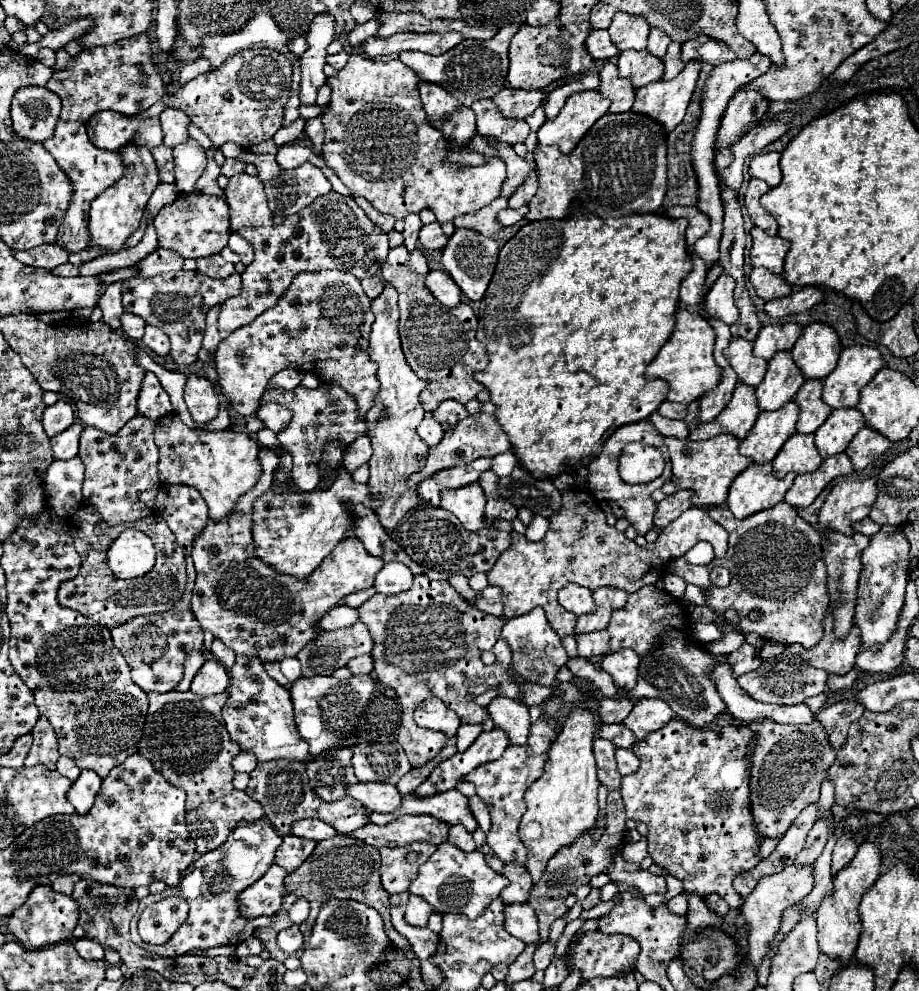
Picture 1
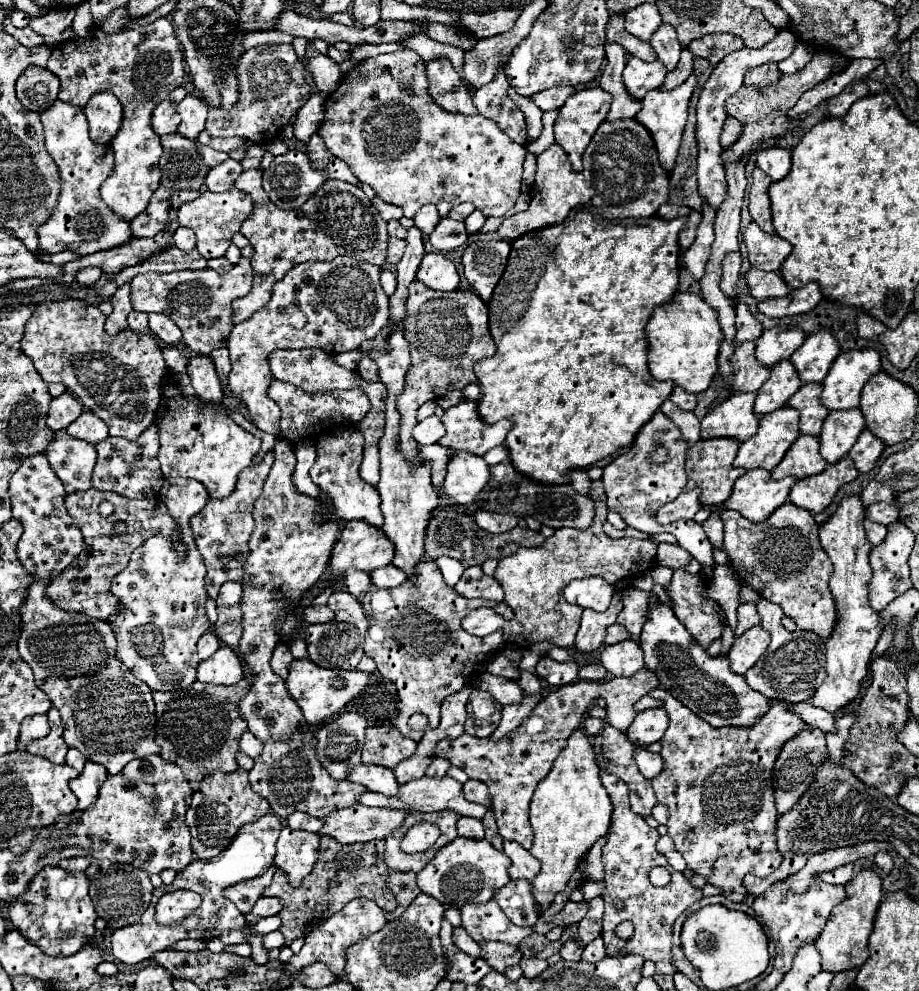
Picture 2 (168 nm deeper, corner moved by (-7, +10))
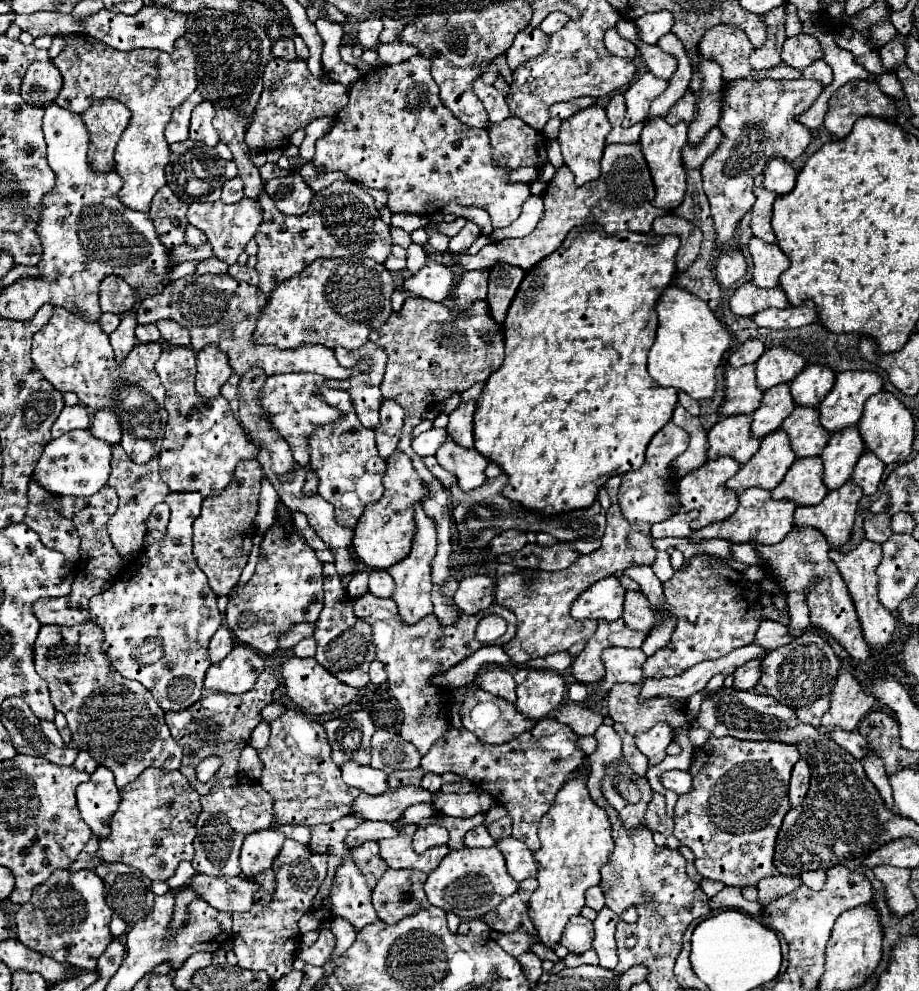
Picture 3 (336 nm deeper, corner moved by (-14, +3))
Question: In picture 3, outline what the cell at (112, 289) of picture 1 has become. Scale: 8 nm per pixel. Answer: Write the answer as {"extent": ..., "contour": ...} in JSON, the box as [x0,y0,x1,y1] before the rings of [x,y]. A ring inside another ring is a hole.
{"extent":[110,311,136,361],"contour":[[[130,311],[130,313],[126,313],[126,317],[118,325],[118,329],[114,333],[110,333],[110,345],[114,347],[118,361],[122,361],[130,353],[130,349],[136,345],[134,329],[136,329],[136,313]]]}

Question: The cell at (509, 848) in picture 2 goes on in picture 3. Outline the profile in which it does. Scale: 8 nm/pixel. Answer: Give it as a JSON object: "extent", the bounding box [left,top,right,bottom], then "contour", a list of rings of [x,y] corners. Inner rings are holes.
{"extent":[496,837,538,883],"contour":[[[508,837],[508,839],[502,839],[502,843],[498,843],[496,847],[504,853],[508,873],[518,883],[528,879],[528,877],[538,875],[538,863],[534,861],[532,851],[522,841],[518,841],[514,837]]]}

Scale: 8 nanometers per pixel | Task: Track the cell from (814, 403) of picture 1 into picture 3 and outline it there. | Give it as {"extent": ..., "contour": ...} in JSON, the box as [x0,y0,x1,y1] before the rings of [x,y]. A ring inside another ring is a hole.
{"extent":[782,405,830,457],"contour":[[[798,405],[784,419],[782,429],[788,433],[796,457],[820,455],[830,437],[830,433],[826,433],[826,429],[822,429],[816,407]]]}

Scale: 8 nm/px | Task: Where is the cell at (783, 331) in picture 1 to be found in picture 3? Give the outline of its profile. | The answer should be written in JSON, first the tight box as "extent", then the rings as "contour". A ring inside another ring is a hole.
{"extent":[756,347,806,391],"contour":[[[770,347],[756,361],[756,381],[760,389],[766,391],[778,383],[792,381],[804,367],[806,361],[802,361],[798,353],[782,347]]]}

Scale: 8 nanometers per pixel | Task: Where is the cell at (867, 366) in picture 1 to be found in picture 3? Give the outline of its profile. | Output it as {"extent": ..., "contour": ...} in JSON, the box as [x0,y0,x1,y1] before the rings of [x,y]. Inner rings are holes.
{"extent":[818,371,882,433],"contour":[[[874,371],[838,373],[828,397],[818,405],[820,423],[830,433],[856,425],[870,395],[882,391],[882,377]]]}

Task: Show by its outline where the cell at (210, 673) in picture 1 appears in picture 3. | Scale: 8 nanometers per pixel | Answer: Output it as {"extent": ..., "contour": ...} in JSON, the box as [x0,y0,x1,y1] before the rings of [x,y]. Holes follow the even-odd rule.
{"extent":[204,645,264,695],"contour":[[[236,645],[226,659],[208,667],[204,687],[240,695],[254,687],[262,671],[264,671],[264,661],[254,649]]]}

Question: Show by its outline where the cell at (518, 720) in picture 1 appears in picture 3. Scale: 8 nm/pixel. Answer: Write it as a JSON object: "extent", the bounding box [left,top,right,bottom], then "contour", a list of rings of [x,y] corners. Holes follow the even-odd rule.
{"extent":[476,667,516,703],"contour":[[[490,667],[490,669],[482,669],[476,677],[476,683],[496,695],[496,697],[504,697],[506,701],[510,703],[516,703],[516,683],[514,683],[514,677],[504,671],[502,667]]]}

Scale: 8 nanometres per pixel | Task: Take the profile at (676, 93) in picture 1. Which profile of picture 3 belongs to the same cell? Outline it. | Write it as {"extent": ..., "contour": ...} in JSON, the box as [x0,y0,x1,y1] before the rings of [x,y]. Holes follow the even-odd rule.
{"extent":[640,117,688,209],"contour":[[[654,117],[654,121],[646,121],[642,135],[640,135],[640,145],[644,151],[644,157],[648,161],[650,173],[654,177],[654,185],[656,185],[656,197],[654,197],[654,205],[658,207],[666,207],[666,209],[674,209],[682,203],[684,191],[686,191],[686,167],[682,163],[682,147],[688,143],[688,125],[684,121],[670,125],[664,117]]]}

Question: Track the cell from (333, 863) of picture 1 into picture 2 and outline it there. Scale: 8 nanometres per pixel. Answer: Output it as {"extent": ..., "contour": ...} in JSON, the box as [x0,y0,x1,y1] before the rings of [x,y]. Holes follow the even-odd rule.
{"extent":[263,838,395,942],"contour":[[[321,838],[321,850],[315,870],[303,880],[299,888],[291,890],[291,886],[287,886],[287,876],[281,870],[277,870],[271,886],[263,890],[263,896],[277,896],[285,902],[285,910],[279,914],[283,920],[283,926],[279,930],[285,936],[285,940],[293,942],[295,938],[309,934],[315,926],[331,918],[355,898],[369,898],[375,900],[383,910],[395,910],[395,898],[391,890],[387,890],[387,866],[383,862],[383,852],[383,840],[339,846],[333,838]]]}

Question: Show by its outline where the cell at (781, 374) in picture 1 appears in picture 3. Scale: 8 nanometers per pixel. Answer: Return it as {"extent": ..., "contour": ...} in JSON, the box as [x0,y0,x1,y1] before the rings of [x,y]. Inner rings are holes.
{"extent":[752,385,796,439],"contour":[[[776,385],[764,393],[760,407],[754,411],[752,421],[752,435],[762,439],[764,435],[772,433],[782,425],[782,421],[794,411],[796,403],[790,393],[790,385]]]}

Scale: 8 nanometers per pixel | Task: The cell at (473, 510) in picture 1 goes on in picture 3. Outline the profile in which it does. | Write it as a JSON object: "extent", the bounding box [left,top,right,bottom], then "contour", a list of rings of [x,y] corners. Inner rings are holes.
{"extent":[436,439,488,493],"contour":[[[448,439],[442,449],[438,449],[436,459],[446,471],[456,475],[458,487],[466,493],[478,489],[488,479],[484,473],[488,467],[488,459],[476,449],[464,449],[456,445],[452,439]]]}

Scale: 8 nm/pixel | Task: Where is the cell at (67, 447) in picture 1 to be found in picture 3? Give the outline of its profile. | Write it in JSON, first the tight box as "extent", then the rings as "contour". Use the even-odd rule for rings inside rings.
{"extent":[88,409,122,445],"contour":[[[108,409],[96,411],[94,421],[92,421],[92,425],[90,425],[88,431],[90,431],[94,437],[98,437],[98,439],[102,439],[102,441],[106,441],[106,443],[110,443],[110,445],[120,443],[120,435],[122,435],[120,423],[118,423],[116,415],[110,413]]]}

